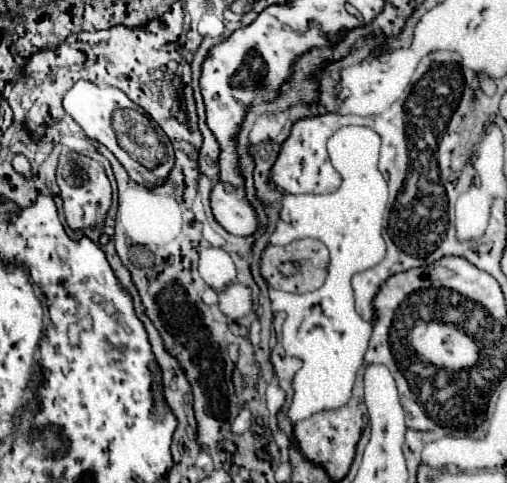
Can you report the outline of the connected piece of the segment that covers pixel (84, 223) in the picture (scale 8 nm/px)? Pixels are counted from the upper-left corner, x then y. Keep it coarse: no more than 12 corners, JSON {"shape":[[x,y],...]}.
{"shape":[[59,155],[57,185],[71,229],[103,225],[111,183],[99,161]]}

